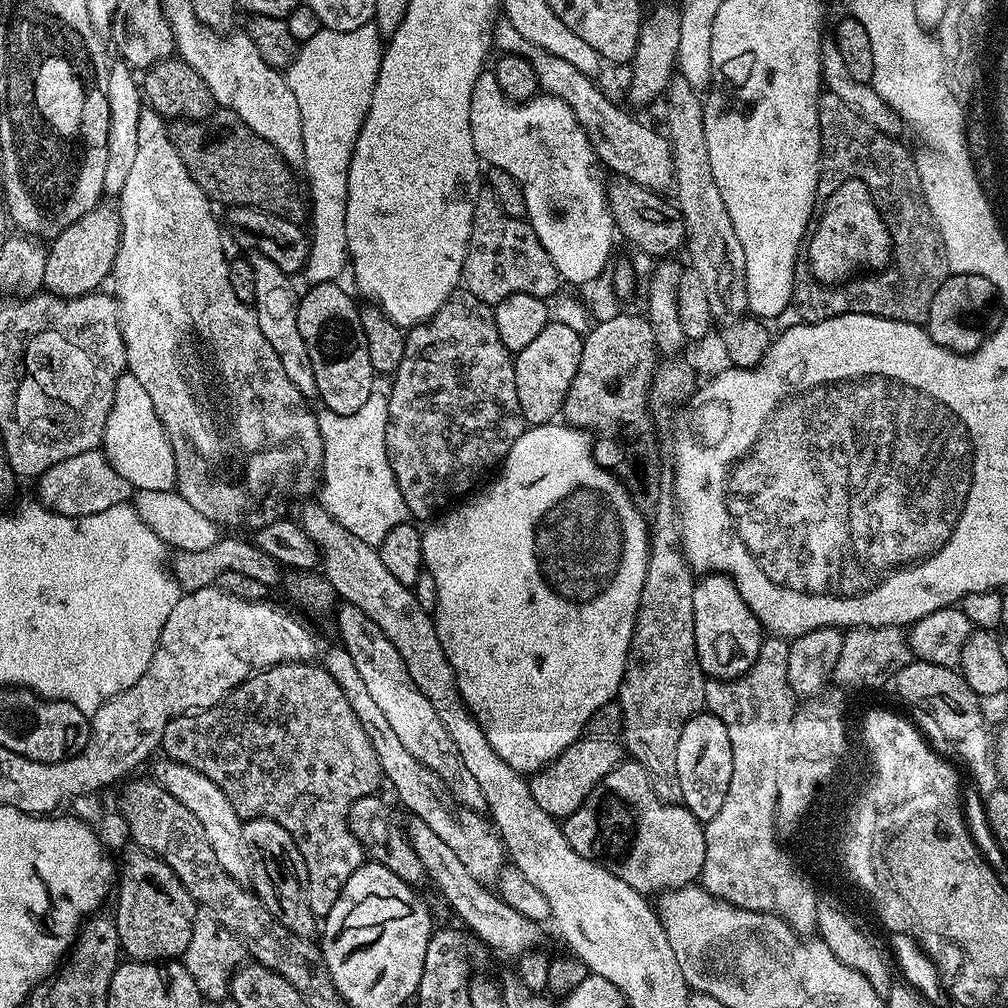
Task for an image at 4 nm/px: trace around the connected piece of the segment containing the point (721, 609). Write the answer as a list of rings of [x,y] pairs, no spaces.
[[[704,574],[695,581],[694,642],[697,658],[705,677],[717,680],[736,680],[758,658],[758,650],[766,639],[760,619],[738,594],[738,586],[726,574]]]

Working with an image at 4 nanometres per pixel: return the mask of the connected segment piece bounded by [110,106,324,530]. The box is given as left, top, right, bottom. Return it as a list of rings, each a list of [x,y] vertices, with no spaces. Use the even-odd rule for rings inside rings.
[[[150,106],[144,107],[138,122],[138,155],[134,167],[130,169],[130,175],[126,177],[126,186],[122,186],[118,197],[120,250],[112,267],[111,291],[114,293],[116,307],[120,309],[120,333],[126,346],[127,371],[134,378],[138,378],[138,382],[142,382],[142,387],[146,389],[146,394],[150,394],[150,402],[154,402],[154,410],[162,422],[165,434],[170,438],[176,462],[176,485],[180,496],[186,498],[186,502],[190,502],[190,506],[194,506],[198,514],[206,514],[210,522],[227,530],[246,527],[248,520],[255,518],[260,503],[267,496],[304,496],[311,488],[313,491],[320,478],[320,467],[324,465],[324,450],[322,435],[319,434],[316,421],[317,413],[308,409],[309,401],[296,389],[294,382],[290,382],[286,370],[282,370],[282,358],[278,358],[278,354],[274,354],[274,346],[266,342],[266,334],[262,334],[262,326],[256,317],[255,307],[242,302],[242,298],[234,294],[234,286],[230,286],[230,256],[224,253],[220,224],[216,221],[212,208],[214,209],[213,201],[209,200],[202,186],[194,182],[174,142],[170,142],[165,117],[157,114]]]

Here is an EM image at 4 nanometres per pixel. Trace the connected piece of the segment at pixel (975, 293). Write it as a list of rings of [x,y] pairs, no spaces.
[[[949,274],[946,282],[938,286],[934,302],[930,302],[930,314],[926,321],[930,338],[935,344],[951,352],[977,352],[985,340],[996,331],[996,325],[1001,319],[996,303],[996,288],[986,278],[978,274]]]

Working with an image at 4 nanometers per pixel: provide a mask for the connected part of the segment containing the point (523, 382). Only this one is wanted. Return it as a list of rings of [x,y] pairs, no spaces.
[[[553,319],[529,348],[515,353],[514,386],[518,390],[518,406],[522,406],[525,425],[550,424],[563,413],[564,399],[570,390],[570,382],[574,382],[574,374],[578,374],[578,362],[582,358],[583,345],[581,333],[575,332],[569,326]]]

